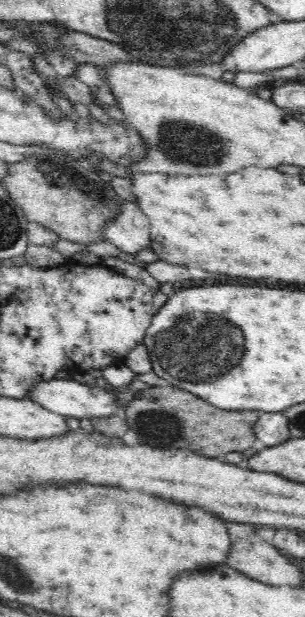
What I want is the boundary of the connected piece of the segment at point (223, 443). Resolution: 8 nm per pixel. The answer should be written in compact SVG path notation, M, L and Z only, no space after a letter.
M162 383L162 385L139 391L124 410L123 416L129 422L129 428L136 430L142 444L148 444L154 448L166 448L166 450L192 450L206 458L218 458L228 452L241 454L250 447L259 445L255 426L258 425L263 412L260 410L220 410L218 406L212 406L200 396L180 390L177 386Z

